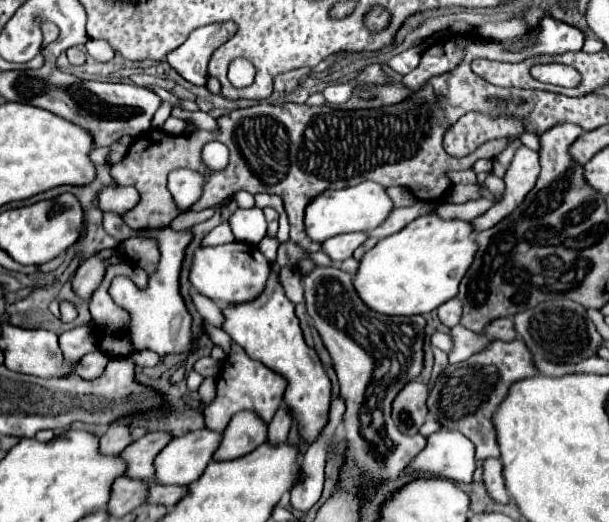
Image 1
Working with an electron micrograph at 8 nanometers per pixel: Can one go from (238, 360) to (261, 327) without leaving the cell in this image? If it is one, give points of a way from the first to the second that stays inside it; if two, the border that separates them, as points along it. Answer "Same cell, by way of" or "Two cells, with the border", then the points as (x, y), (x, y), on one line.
Two cells, with the border (233, 341), (238, 346), (241, 346), (250, 358), (259, 360), (270, 370), (275, 370), (286, 378), (288, 387), (285, 391), (283, 403)

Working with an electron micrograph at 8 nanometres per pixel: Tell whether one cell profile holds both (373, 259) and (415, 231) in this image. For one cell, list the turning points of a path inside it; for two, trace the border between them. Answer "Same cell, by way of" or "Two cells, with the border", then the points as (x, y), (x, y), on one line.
Same cell, by way of (398, 250)

